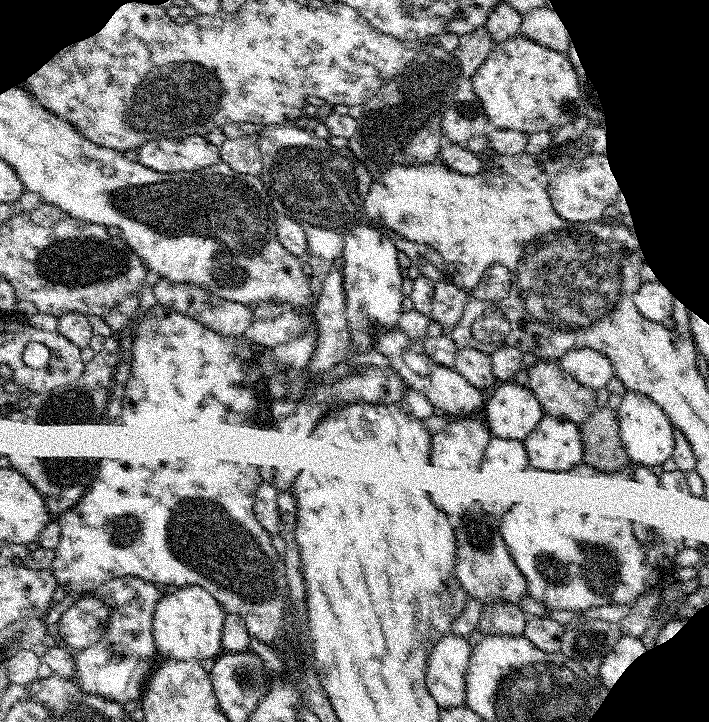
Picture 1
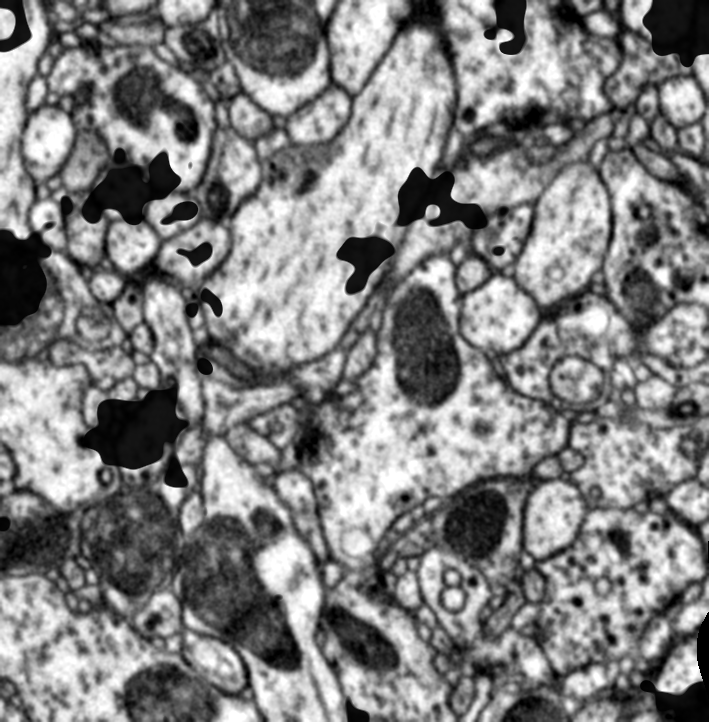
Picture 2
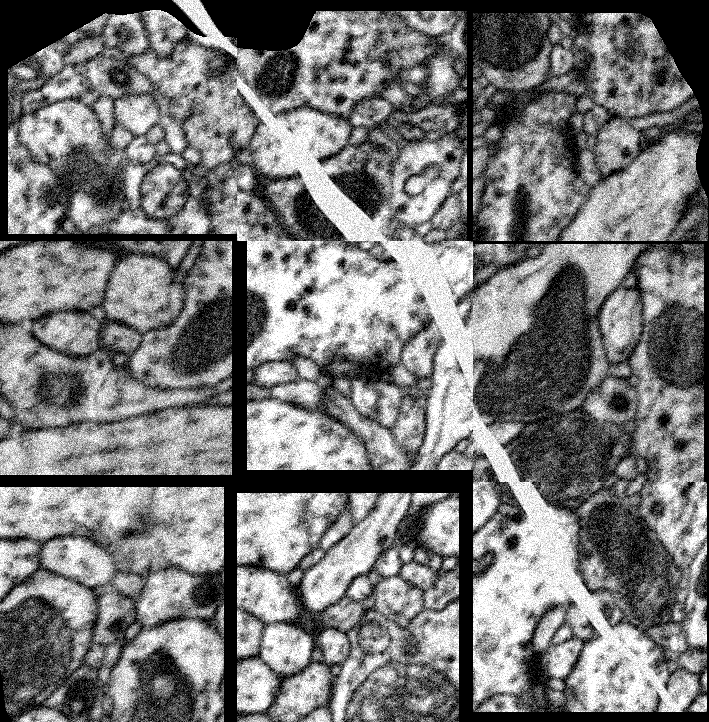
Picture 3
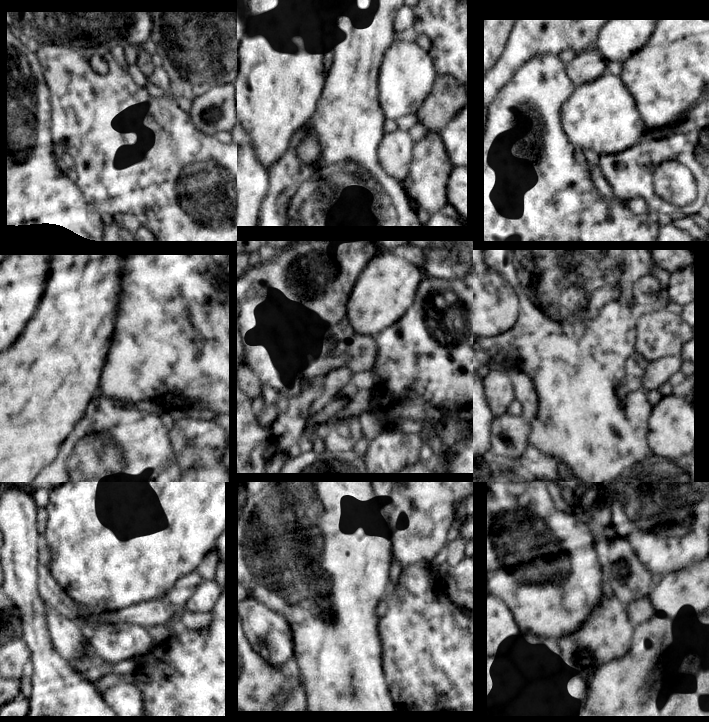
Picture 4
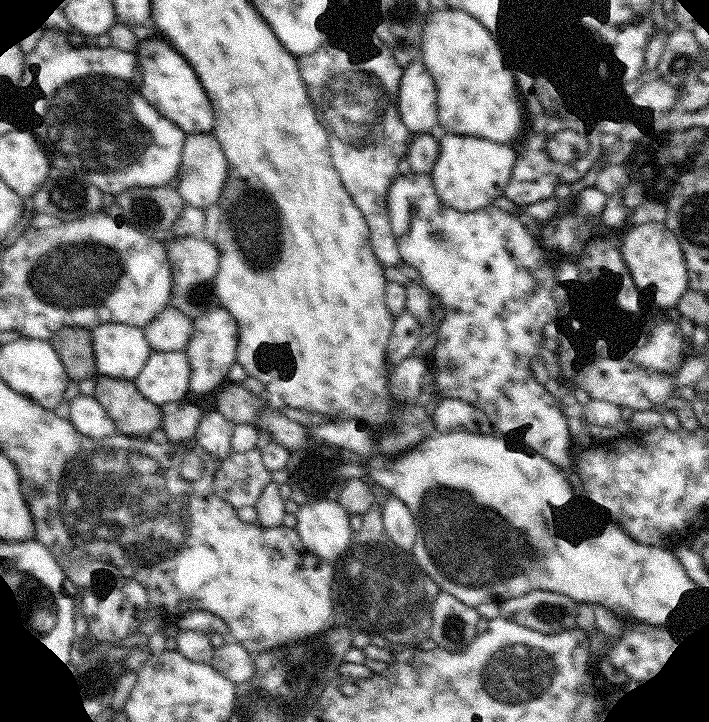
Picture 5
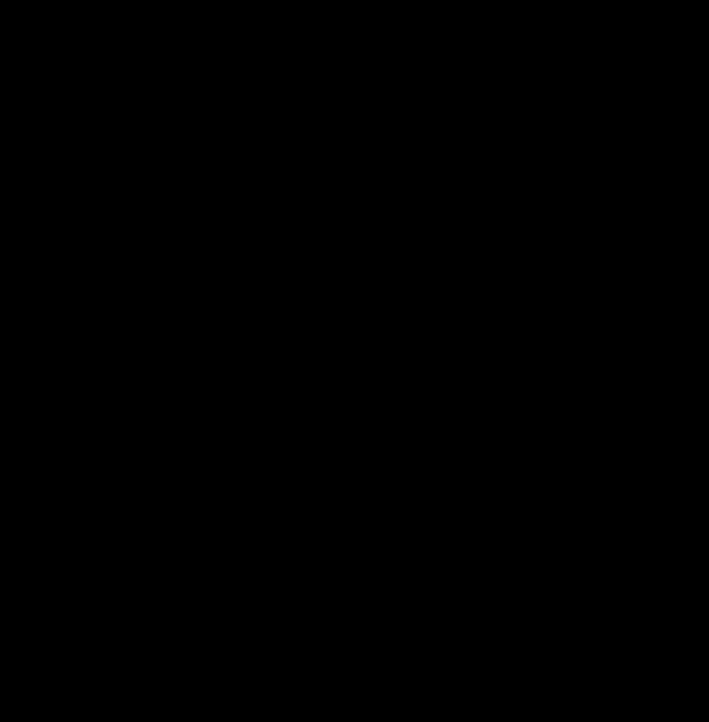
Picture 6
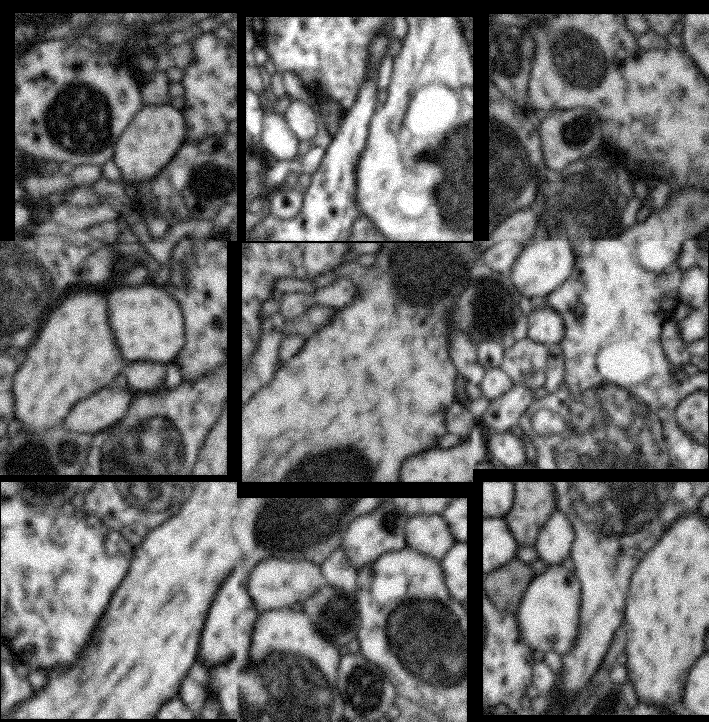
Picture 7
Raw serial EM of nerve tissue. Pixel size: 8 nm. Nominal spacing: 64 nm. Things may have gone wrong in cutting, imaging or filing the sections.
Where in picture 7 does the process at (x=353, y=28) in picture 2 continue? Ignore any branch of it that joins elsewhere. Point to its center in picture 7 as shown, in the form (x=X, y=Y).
(x=231, y=630)

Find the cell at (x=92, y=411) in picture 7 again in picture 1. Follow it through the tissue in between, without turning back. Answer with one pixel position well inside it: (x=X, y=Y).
(x=242, y=681)

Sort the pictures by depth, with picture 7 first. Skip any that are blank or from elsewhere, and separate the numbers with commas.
7, 5, 4, 3, 2, 1

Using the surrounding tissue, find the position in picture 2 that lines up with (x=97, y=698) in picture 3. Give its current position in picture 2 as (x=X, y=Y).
(x=191, y=59)

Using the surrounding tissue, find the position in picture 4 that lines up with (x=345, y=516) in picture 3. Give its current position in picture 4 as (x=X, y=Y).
(x=51, y=572)

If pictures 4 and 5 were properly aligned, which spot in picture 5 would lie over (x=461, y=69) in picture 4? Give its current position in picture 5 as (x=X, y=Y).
(x=56, y=321)

